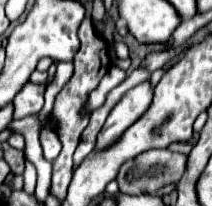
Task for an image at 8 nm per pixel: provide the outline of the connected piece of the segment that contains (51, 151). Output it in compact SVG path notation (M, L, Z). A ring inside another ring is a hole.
M42 128L40 130L40 144L42 144L42 152L44 152L46 160L52 162L52 158L56 158L60 154L60 142L58 142L58 136L54 134L54 130Z

